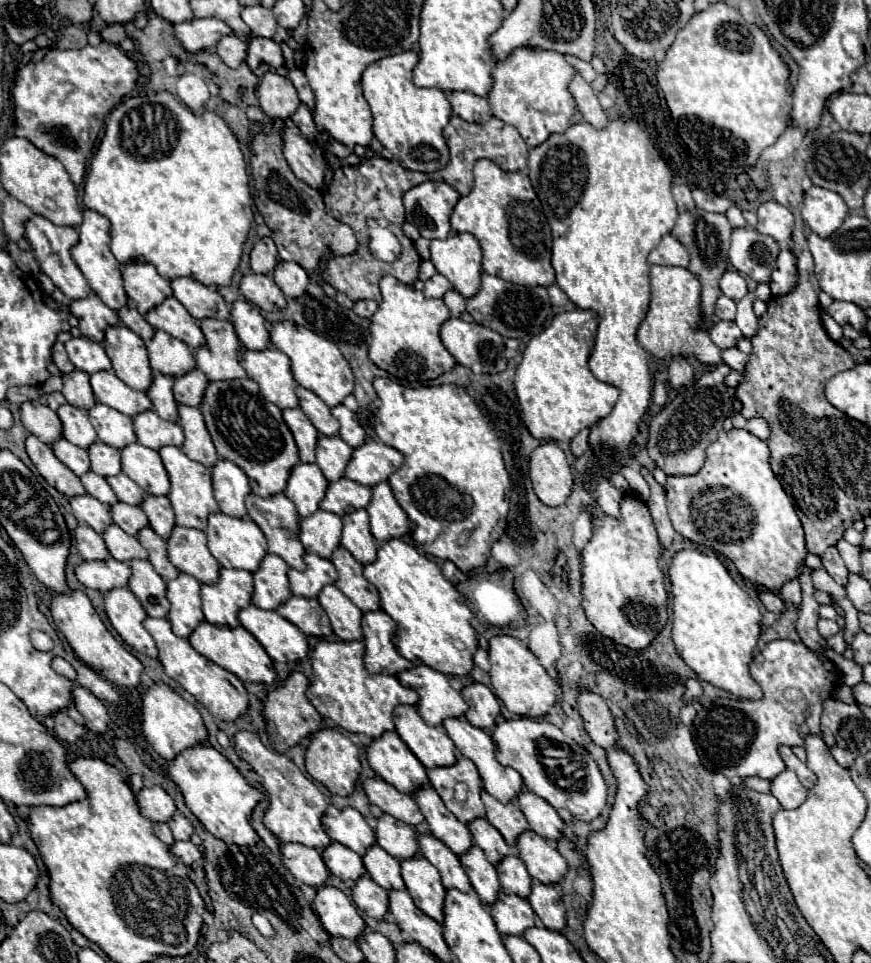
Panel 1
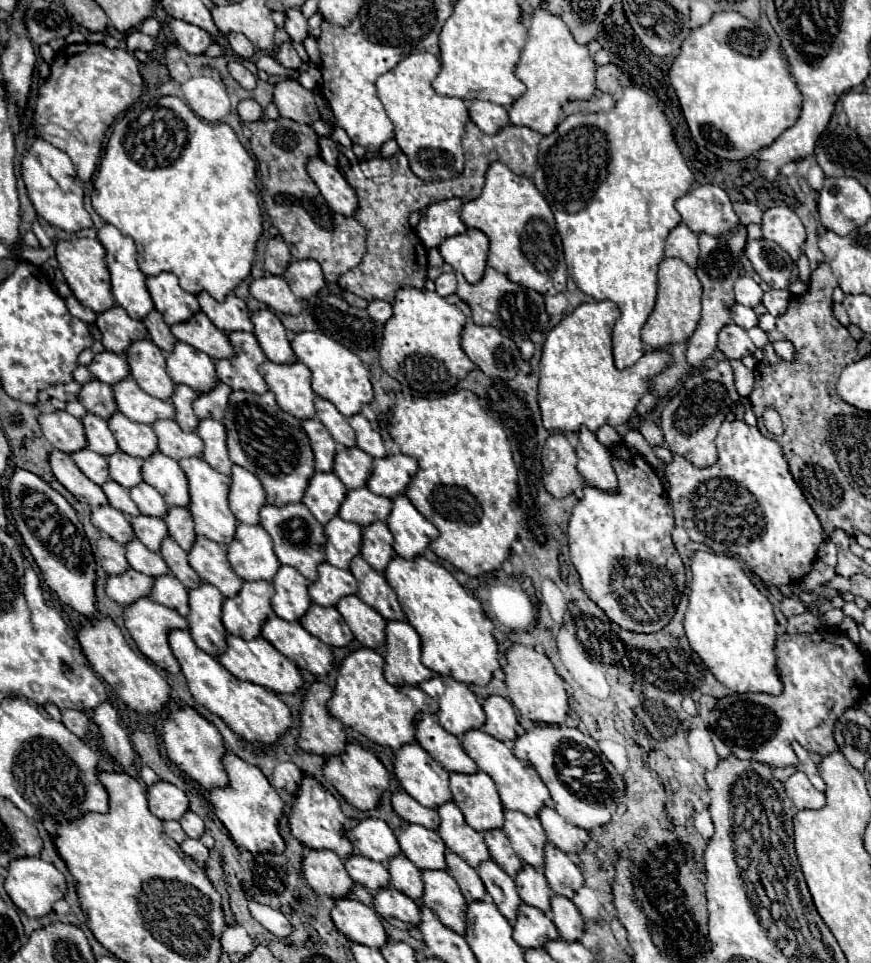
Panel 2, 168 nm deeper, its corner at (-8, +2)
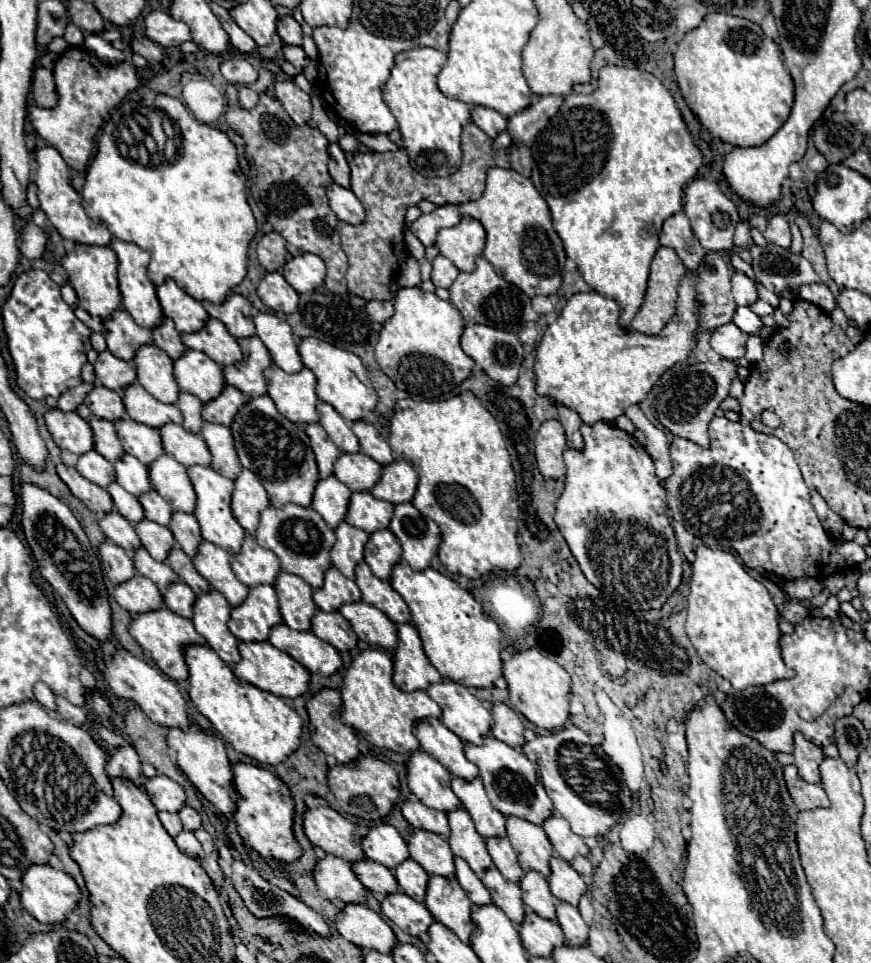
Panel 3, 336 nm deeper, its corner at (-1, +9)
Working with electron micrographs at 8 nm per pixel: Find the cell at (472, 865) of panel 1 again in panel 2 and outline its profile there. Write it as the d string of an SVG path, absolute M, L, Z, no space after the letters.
M493 860L481 862L475 870L481 876L481 880L485 884L485 890L491 894L491 898L493 898L495 906L499 908L499 912L509 922L513 922L515 914L517 914L517 908L521 904L521 898L517 894L513 878L509 874L505 874Z

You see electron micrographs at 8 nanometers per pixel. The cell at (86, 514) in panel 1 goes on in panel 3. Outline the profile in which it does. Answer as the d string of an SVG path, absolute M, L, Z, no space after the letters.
M118 511L106 513L100 521L100 527L112 543L116 543L118 547L122 547L126 551L136 551L138 547L142 547L138 535L134 531L134 525L130 521L126 521Z

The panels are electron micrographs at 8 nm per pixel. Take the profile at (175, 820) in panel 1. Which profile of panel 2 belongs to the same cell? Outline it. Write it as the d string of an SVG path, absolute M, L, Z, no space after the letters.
M191 810L179 820L179 824L181 824L181 828L185 830L185 834L187 834L189 838L199 838L199 836L205 832L203 820L201 820L195 812L191 812Z

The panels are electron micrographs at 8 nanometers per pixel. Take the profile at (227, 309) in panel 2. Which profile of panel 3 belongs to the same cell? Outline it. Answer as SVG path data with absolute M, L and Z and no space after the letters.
M230 295L222 305L214 305L214 303L208 303L208 301L204 301L202 305L208 311L208 315L222 321L236 339L256 335L254 321L252 321L252 315L250 315L252 303L246 297Z

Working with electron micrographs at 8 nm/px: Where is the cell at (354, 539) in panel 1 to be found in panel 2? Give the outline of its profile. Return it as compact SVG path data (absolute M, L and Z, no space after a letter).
M371 522L363 528L363 544L361 544L361 556L379 572L383 574L389 560L395 556L395 550L391 546L393 536L385 522Z

